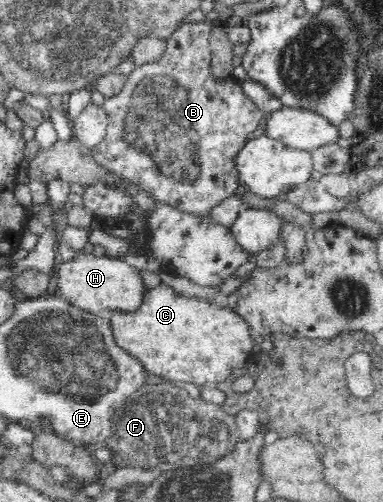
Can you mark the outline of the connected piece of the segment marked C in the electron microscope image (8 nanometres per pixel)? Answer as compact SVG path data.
M162 283L156 287L145 288L138 309L131 312L116 310L110 320L118 346L138 358L148 373L198 387L220 383L232 373L232 369L241 367L250 357L250 351L256 349L250 324L237 311L230 309L228 305L224 307L212 305L205 298L196 296L188 298Z

